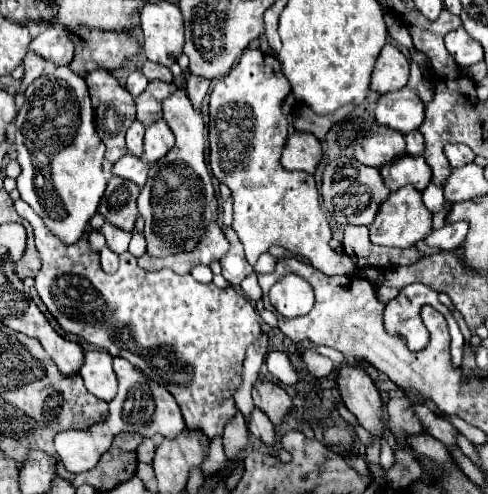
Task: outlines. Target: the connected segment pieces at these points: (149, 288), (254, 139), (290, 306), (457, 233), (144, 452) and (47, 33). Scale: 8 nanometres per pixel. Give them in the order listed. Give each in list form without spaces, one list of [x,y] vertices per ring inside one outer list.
[[[16,200],[14,204],[16,212],[34,228],[36,248],[42,258],[42,270],[34,278],[34,288],[60,328],[66,334],[74,334],[98,348],[104,348],[112,356],[126,358],[148,378],[166,386],[166,390],[176,398],[190,430],[200,430],[210,440],[222,436],[226,422],[230,422],[238,412],[234,392],[242,386],[242,362],[246,358],[246,348],[256,344],[262,332],[254,304],[232,286],[218,288],[212,282],[202,284],[190,274],[180,276],[170,268],[156,272],[142,270],[130,252],[120,256],[120,268],[116,274],[104,274],[98,254],[90,250],[86,238],[80,238],[74,244],[64,244],[24,200]]]
[[[246,50],[242,54],[242,58],[232,66],[232,70],[218,78],[216,84],[214,84],[214,90],[210,94],[210,166],[212,166],[212,174],[218,182],[226,184],[232,192],[232,200],[234,200],[234,232],[238,234],[240,242],[244,244],[244,250],[248,248],[248,238],[264,238],[264,230],[270,230],[268,232],[268,244],[274,244],[274,240],[284,240],[284,246],[302,246],[300,254],[306,256],[312,266],[319,270],[320,272],[326,272],[326,274],[352,274],[354,272],[354,264],[352,260],[346,256],[346,254],[336,254],[330,246],[328,246],[328,240],[332,238],[332,230],[326,222],[326,216],[322,212],[322,206],[320,206],[320,196],[318,196],[318,190],[316,190],[316,184],[314,184],[314,176],[310,174],[302,174],[302,172],[288,172],[282,168],[280,164],[280,154],[282,154],[282,148],[286,144],[286,138],[288,138],[288,120],[284,118],[282,114],[282,104],[286,100],[286,96],[290,94],[290,84],[286,82],[284,74],[282,74],[282,68],[280,68],[280,62],[272,56],[272,54],[264,54],[262,50]]]
[[[296,274],[280,278],[276,286],[270,288],[268,296],[274,310],[286,318],[308,314],[314,306],[314,292],[310,290],[310,284],[304,278],[296,278]]]
[[[454,222],[454,224],[446,224],[440,230],[432,230],[432,234],[424,240],[430,248],[438,248],[442,252],[450,252],[462,246],[464,238],[466,238],[466,230],[468,226],[464,222]]]
[[[144,438],[144,442],[140,444],[140,448],[138,448],[138,460],[140,462],[146,462],[146,464],[152,464],[152,458],[154,458],[154,442],[152,440],[148,440],[148,438]]]
[[[48,26],[40,36],[30,42],[30,50],[52,60],[58,66],[66,66],[74,58],[74,42],[60,26]]]

